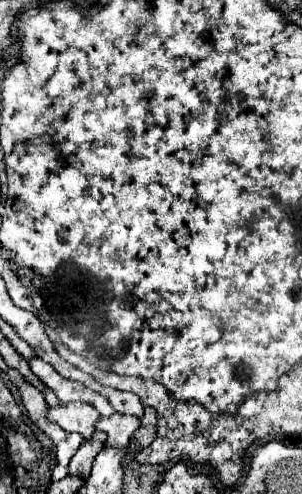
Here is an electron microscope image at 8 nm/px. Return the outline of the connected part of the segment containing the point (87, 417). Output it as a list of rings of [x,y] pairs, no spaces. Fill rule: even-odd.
[[[71,402],[67,406],[49,408],[49,418],[67,432],[79,432],[85,440],[95,432],[95,422],[101,418],[99,412],[85,402]]]

